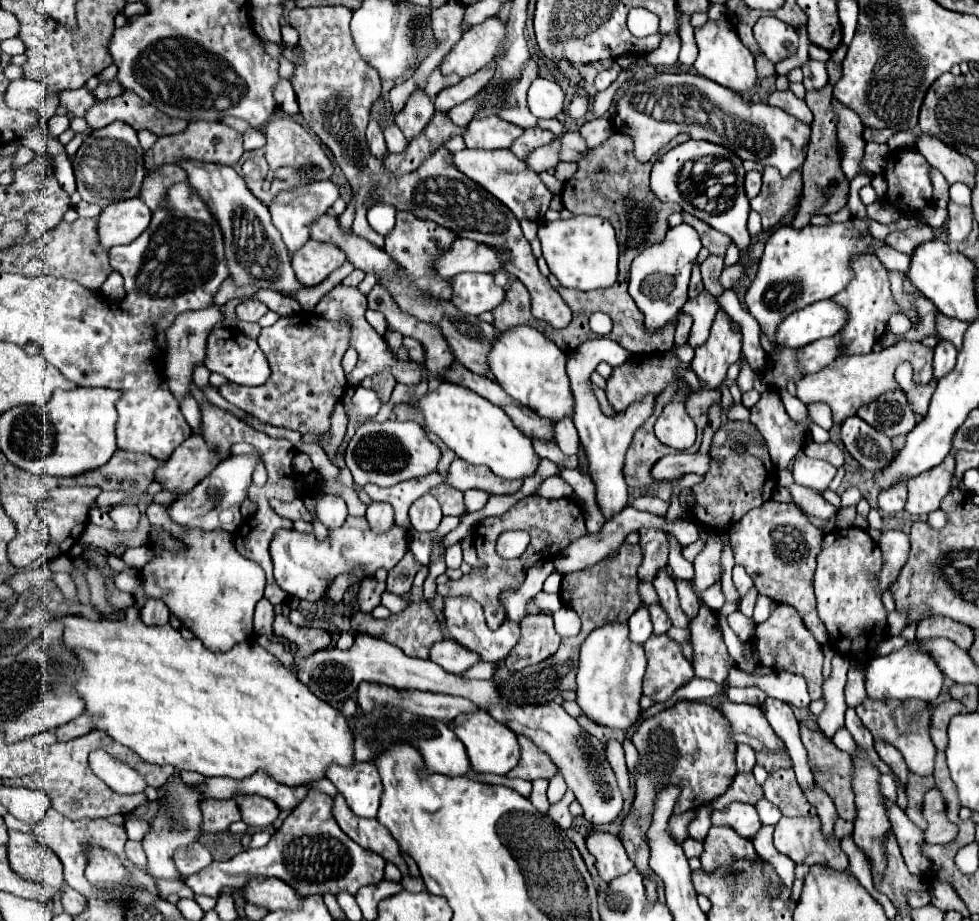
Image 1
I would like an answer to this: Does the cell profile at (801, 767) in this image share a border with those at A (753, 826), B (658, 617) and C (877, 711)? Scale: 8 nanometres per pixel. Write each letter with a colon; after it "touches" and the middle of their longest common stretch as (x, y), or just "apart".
A: apart
B: apart
C: apart

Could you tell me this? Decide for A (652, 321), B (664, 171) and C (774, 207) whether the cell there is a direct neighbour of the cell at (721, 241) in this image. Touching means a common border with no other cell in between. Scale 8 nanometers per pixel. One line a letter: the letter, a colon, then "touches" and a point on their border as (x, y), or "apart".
A: touches (695, 231)
B: touches (708, 224)
C: apart

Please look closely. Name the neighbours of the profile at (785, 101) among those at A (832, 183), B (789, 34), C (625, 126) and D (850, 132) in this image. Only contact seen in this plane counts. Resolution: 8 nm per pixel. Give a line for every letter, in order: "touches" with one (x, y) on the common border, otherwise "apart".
A: touches (810, 110)
B: apart
C: touches (789, 114)
D: apart

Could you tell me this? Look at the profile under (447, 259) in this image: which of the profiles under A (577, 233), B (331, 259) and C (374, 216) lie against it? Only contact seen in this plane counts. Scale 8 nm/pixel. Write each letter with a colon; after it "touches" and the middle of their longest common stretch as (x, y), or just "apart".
A: apart
B: apart
C: apart

